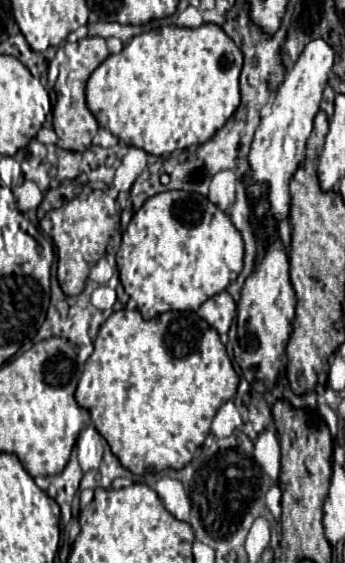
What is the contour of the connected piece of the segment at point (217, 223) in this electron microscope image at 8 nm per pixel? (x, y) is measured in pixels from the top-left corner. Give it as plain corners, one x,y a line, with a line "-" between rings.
166,191
150,197
132,217
128,229
122,233
120,251
116,255
120,283
130,299
136,301
138,311
148,321
166,311
198,311
198,307
224,291
242,271
244,243
230,217
210,203
200,193

